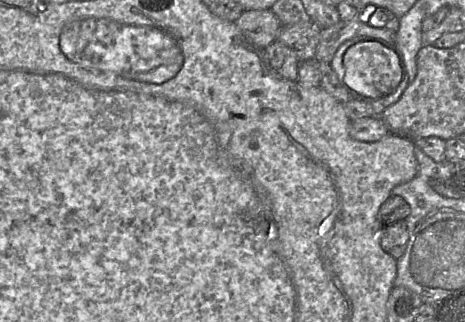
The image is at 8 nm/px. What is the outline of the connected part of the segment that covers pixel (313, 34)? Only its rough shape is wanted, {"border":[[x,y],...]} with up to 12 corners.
{"border":[[312,20],[283,26],[276,41],[301,63],[315,57],[321,30]]}

